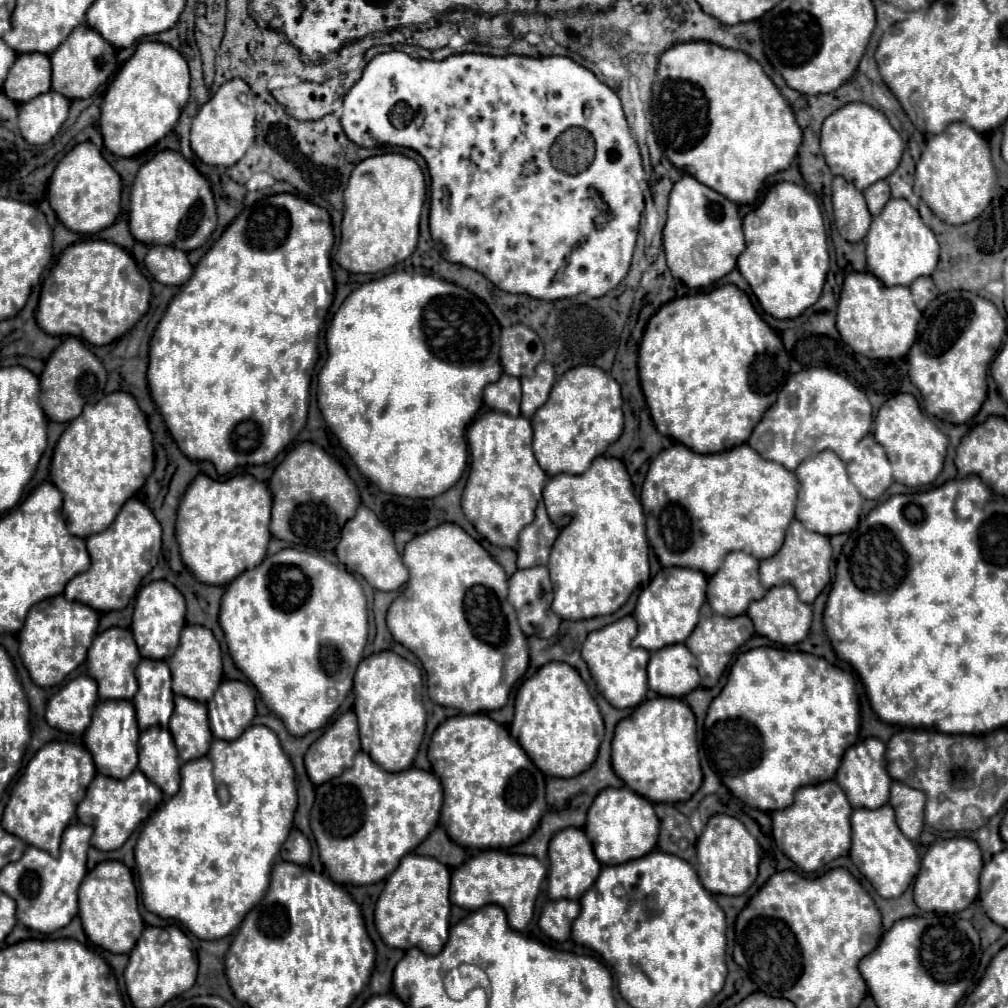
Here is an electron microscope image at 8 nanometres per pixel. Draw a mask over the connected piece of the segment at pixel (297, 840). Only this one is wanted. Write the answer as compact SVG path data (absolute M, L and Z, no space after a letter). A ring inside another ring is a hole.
M292 829L280 855L282 855L282 859L288 859L292 863L306 865L310 861L310 841L298 829Z

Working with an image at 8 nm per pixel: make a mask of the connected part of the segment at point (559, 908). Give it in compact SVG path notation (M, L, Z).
M574 899L548 901L540 913L540 929L554 941L566 941L570 937L570 927L580 915L580 903Z

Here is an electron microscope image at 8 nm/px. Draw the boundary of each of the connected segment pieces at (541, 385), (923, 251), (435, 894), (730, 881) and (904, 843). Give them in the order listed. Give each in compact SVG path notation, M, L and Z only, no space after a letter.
M542 361L532 377L522 377L522 415L530 419L538 407L548 401L554 385L554 367Z
M890 199L884 209L872 217L866 235L868 271L876 275L884 285L910 285L922 275L930 275L938 263L936 235L922 223L918 211L906 199Z
M412 853L402 857L400 865L388 877L386 887L382 889L382 899L378 897L378 901L376 901L376 929L382 937L382 941L388 947L398 947L398 949L420 947L428 955L440 953L448 939L448 921L450 921L448 891L450 891L450 869L446 865L442 865L438 859L424 857L424 855L412 855Z
M712 815L706 829L698 837L698 877L700 883L712 893L742 895L758 877L760 845L748 829L730 815Z
M882 805L878 809L866 809L866 807L854 809L850 823L852 823L852 849L850 849L852 863L872 883L872 887L878 891L880 897L884 899L900 897L908 889L914 875L918 873L920 861L912 841L906 839L902 831L896 827L892 807Z

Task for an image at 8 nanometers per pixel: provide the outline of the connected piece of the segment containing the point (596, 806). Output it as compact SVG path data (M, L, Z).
M602 789L588 809L588 821L584 831L594 845L594 855L602 865L620 865L638 857L644 857L656 847L656 831L658 831L658 817L654 813L654 805L636 795L632 789Z

